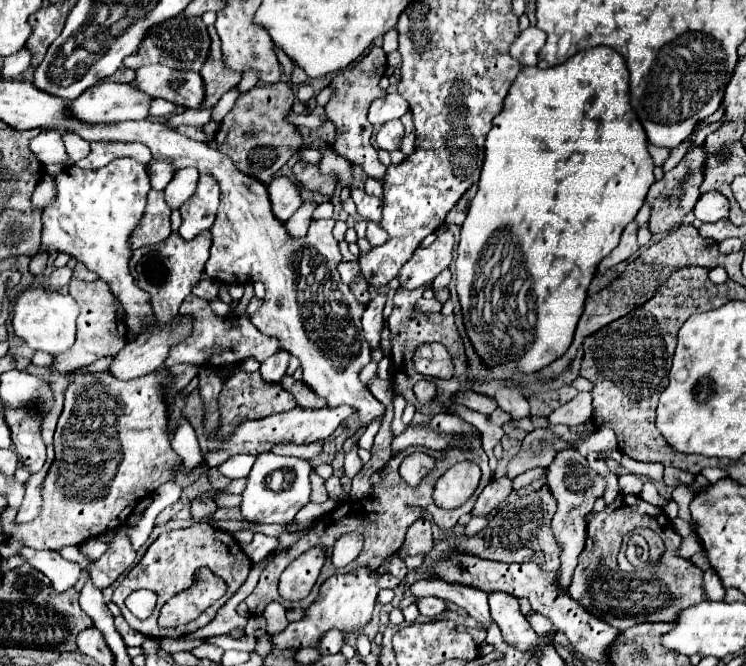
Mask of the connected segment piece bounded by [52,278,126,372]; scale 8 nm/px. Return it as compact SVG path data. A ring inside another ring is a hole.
M70 280L70 296L78 302L80 306L80 316L78 316L78 334L74 346L56 358L56 364L52 368L60 372L70 372L76 370L84 364L92 364L98 358L104 356L116 356L124 344L126 344L126 322L124 322L124 310L118 298L112 294L112 288L104 280L94 280L94 282L84 282L84 280Z

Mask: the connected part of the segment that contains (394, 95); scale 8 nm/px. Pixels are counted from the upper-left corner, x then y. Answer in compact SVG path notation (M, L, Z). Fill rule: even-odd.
M390 92L386 98L378 98L378 100L372 102L368 120L374 126L380 126L388 120L402 118L406 112L408 112L408 102L398 92Z

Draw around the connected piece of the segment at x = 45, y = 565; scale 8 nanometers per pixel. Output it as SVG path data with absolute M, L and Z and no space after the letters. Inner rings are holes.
M22 548L20 554L28 560L28 564L32 564L36 570L44 572L50 578L54 590L58 590L58 592L72 588L82 574L82 566L78 562L64 560L58 552L52 552L52 550Z

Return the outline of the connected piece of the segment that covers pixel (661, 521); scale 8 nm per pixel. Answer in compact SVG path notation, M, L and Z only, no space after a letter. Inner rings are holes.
M618 494L616 500L608 504L600 514L590 512L586 516L586 522L588 522L588 538L580 554L580 564L574 570L568 594L572 600L580 602L592 616L604 620L616 630L626 630L642 622L672 622L678 610L684 610L686 606L706 600L700 588L702 570L694 566L690 560L680 558L676 554L682 536L672 528L672 522L666 518L662 508L642 500L636 494ZM642 526L658 532L666 544L664 564L656 580L624 574L616 564L616 554L622 546L624 534ZM652 584L656 584L660 592L652 592Z

